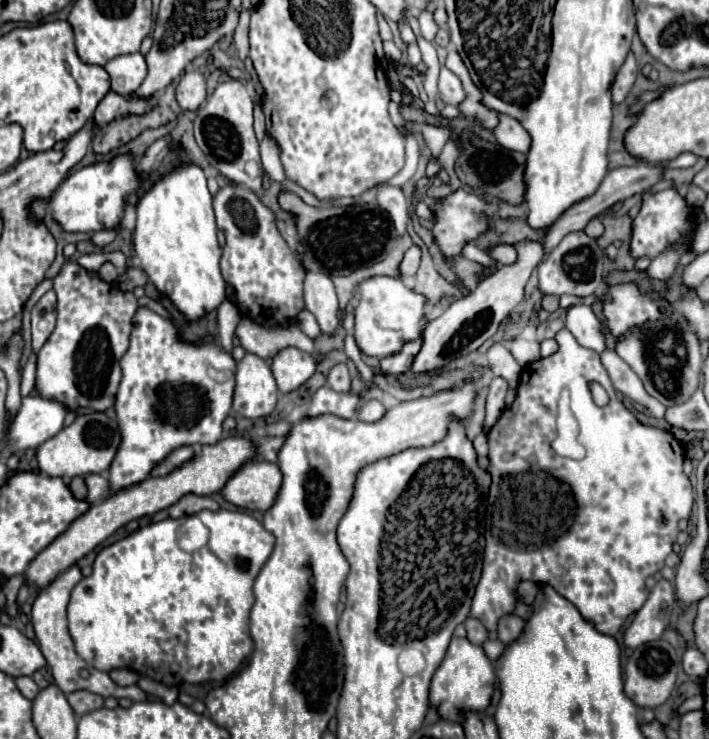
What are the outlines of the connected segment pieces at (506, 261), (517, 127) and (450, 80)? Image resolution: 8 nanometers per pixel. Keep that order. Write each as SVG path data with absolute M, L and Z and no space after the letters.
M506 244L496 246L496 248L490 252L490 256L492 256L498 264L504 264L504 266L510 266L510 264L516 262L516 250L514 250L512 246L506 246Z
M506 114L498 116L498 124L492 128L492 134L500 146L506 150L516 150L516 152L526 152L530 146L530 134L524 130L524 126Z
M442 66L440 70L440 78L438 78L438 90L440 90L440 96L446 104L454 104L458 106L460 102L466 100L466 90L460 82L460 78L456 74L452 74L446 66Z

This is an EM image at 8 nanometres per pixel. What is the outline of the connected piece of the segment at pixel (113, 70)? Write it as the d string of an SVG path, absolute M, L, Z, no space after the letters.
M140 52L116 56L104 66L104 70L110 74L112 92L118 92L118 94L136 92L146 78L146 62Z

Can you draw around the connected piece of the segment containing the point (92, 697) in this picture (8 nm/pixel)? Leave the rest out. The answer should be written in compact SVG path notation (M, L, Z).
M78 690L78 692L68 694L68 704L72 706L72 710L74 710L76 716L84 716L84 714L88 714L92 710L102 708L104 698L98 696L98 694L86 692L86 690Z

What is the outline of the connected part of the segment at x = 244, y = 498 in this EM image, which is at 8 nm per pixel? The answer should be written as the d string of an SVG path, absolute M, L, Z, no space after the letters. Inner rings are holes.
M252 460L228 480L222 494L238 508L266 512L276 502L280 486L282 472L278 464Z

